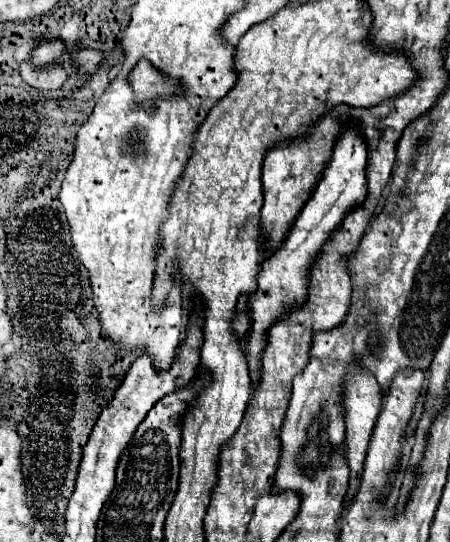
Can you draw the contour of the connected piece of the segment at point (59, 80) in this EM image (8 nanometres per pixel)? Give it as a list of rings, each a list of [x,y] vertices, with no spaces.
[[[24,60],[20,64],[20,76],[28,86],[32,86],[36,90],[58,90],[64,86],[64,82],[68,78],[62,64],[56,64],[54,68],[50,66],[44,70],[36,70],[34,66],[30,66],[28,60]]]

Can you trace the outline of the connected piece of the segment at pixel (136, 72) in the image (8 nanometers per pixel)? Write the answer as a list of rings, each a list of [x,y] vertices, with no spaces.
[[[140,60],[132,68],[128,80],[138,102],[158,100],[158,96],[172,96],[174,92],[182,90],[178,80],[166,80],[166,76],[162,76],[162,72],[158,72],[148,60]]]

